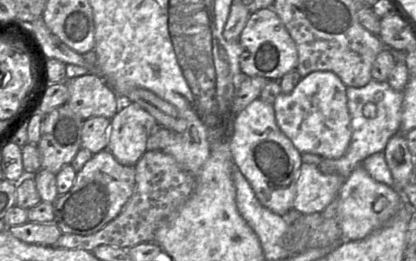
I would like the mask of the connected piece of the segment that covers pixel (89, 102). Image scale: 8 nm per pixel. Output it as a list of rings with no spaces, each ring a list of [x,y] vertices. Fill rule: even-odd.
[[[98,72],[66,79],[69,99],[67,104],[83,120],[91,117],[111,119],[122,104],[120,97]]]

